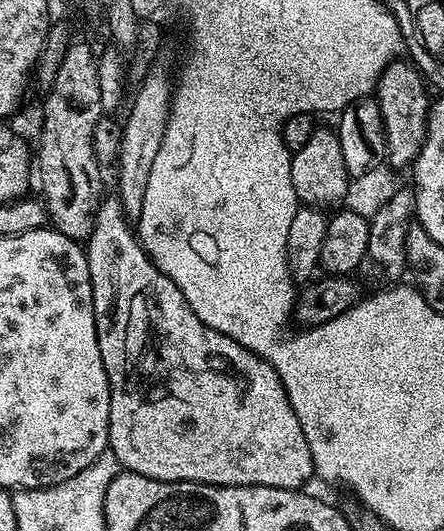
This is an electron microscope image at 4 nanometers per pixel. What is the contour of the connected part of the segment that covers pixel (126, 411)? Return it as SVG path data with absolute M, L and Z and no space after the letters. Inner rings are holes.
M117 198L103 199L96 214L96 226L90 239L85 241L86 261L90 267L92 278L92 302L96 318L96 334L100 342L100 358L104 358L104 370L110 383L110 442L108 448L114 452L121 467L128 472L144 474L149 477L179 478L180 481L200 481L212 485L270 485L278 489L303 489L310 476L315 475L312 454L308 450L308 440L304 438L304 430L300 430L300 418L296 418L296 410L288 402L288 394L276 374L276 370L255 352L249 352L244 346L237 344L230 336L220 334L212 326L200 322L188 306L184 294L150 261L150 255L142 249L142 241L138 239L131 221L126 219L126 212Z

